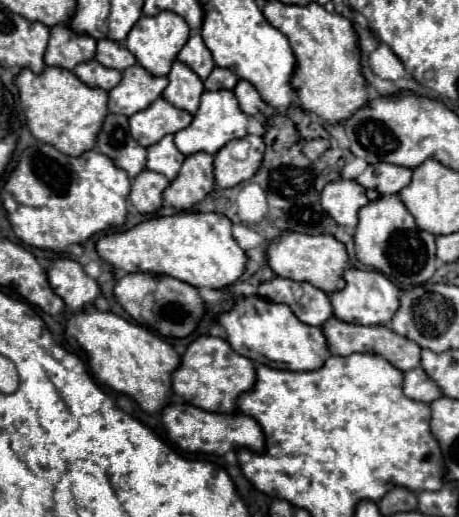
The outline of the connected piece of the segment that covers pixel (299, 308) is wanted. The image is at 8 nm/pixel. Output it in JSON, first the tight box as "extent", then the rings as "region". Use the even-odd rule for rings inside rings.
{"extent":[259,277,333,327],"region":[[[277,277],[259,285],[259,297],[289,305],[297,319],[305,325],[323,327],[333,317],[329,295],[321,289],[315,289],[311,283],[297,283]]]}

